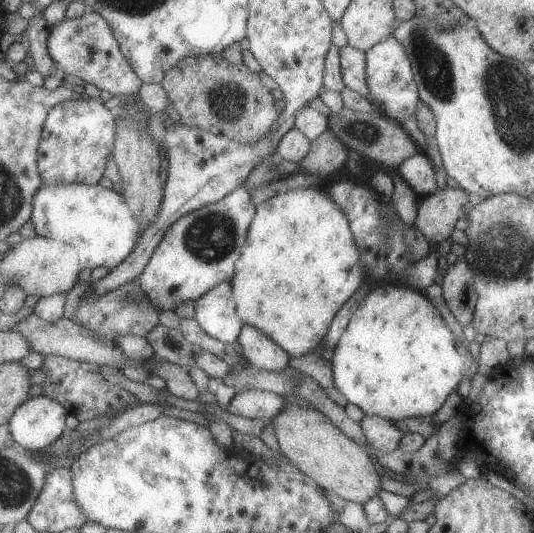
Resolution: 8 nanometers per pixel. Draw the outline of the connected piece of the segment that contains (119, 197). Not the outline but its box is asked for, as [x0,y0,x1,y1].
[31,184,142,270]

